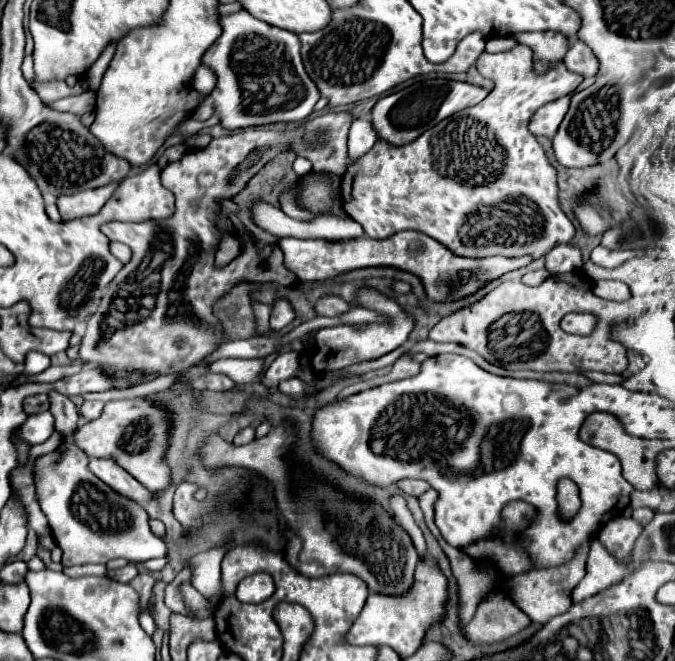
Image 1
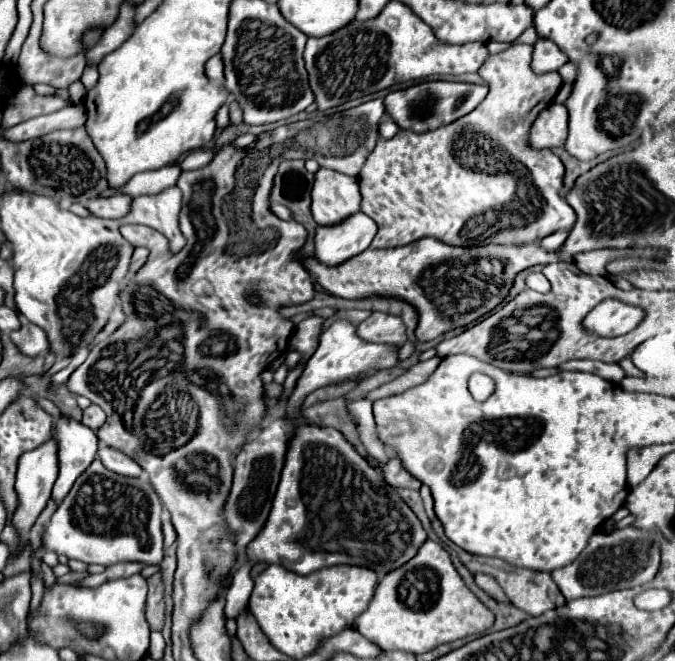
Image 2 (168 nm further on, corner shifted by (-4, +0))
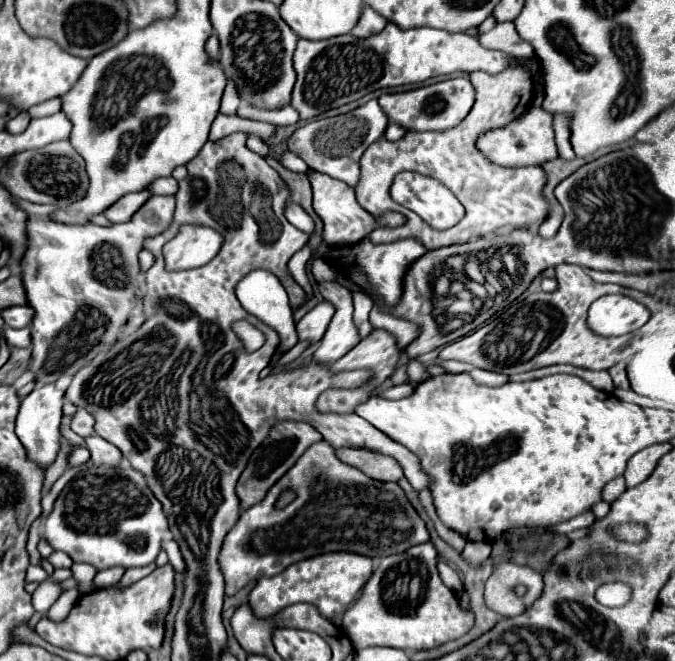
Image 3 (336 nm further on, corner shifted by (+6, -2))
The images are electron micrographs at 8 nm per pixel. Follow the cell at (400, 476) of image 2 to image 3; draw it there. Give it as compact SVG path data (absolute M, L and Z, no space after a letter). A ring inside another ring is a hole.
M338 449L336 455L342 463L360 469L364 475L376 481L400 481L404 477L402 467L396 463L396 459L380 453L360 449Z

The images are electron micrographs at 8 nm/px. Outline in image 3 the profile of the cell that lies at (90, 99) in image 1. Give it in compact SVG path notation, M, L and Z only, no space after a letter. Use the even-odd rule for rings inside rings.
M24 111L24 113L20 113L16 119L12 119L12 121L6 125L6 131L12 133L12 135L24 133L26 127L28 127L28 123L30 123L30 115Z

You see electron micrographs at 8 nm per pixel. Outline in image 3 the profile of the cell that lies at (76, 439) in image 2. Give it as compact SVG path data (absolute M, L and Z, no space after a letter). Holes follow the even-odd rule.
M78 447L72 451L70 455L70 467L76 467L76 465L82 465L82 463L88 463L90 461L90 451L86 447Z

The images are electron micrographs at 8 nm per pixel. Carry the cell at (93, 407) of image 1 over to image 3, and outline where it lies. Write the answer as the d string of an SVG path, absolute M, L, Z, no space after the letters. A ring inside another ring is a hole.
M78 409L78 413L72 417L72 429L80 435L80 437L88 437L94 433L94 417L84 411L84 409Z

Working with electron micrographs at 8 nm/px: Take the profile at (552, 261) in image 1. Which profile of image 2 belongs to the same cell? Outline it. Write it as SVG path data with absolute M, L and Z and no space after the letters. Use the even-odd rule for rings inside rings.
M558 231L558 233L554 233L554 235L544 237L544 239L540 241L540 247L544 247L546 251L556 251L556 249L560 249L560 247L564 245L566 237L568 237L568 231Z

